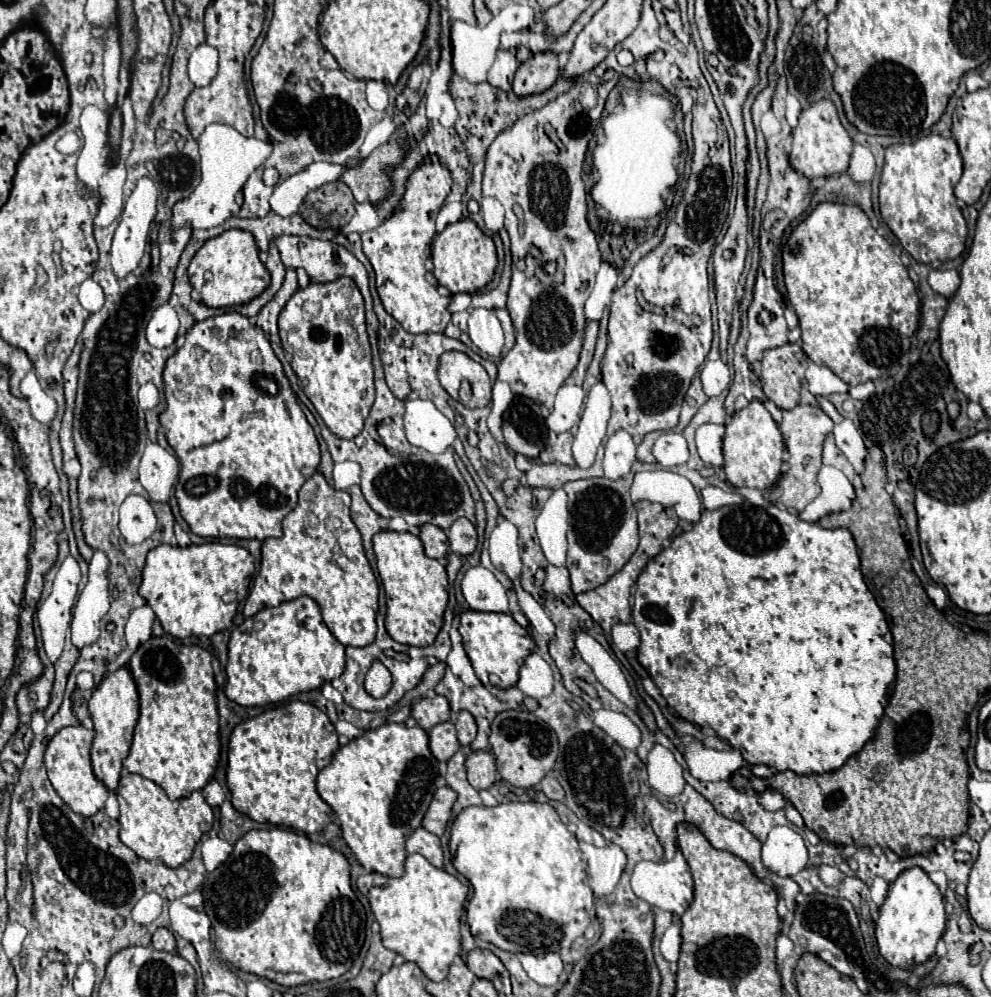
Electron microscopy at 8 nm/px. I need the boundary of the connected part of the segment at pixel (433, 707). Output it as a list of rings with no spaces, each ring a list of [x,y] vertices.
[[[434,695],[434,697],[424,697],[424,699],[416,701],[412,705],[412,717],[416,719],[416,723],[422,729],[430,731],[434,725],[448,721],[452,717],[452,711],[450,711],[446,697]]]

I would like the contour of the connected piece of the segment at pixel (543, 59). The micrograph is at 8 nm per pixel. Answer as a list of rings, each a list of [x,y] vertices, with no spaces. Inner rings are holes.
[[[536,53],[524,61],[514,75],[516,97],[542,93],[552,87],[560,77],[560,65],[556,53]]]

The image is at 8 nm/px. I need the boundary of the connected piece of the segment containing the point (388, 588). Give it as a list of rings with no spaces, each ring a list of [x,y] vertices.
[[[380,531],[372,541],[378,561],[378,575],[388,603],[386,631],[394,641],[404,645],[432,645],[442,627],[442,615],[448,605],[448,575],[444,565],[424,555],[424,545],[418,535]]]

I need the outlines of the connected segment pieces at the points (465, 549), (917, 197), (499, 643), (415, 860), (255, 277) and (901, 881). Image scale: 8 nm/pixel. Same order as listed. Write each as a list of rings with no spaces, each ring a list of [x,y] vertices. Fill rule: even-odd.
[[[464,517],[456,519],[454,525],[446,531],[446,535],[448,535],[448,541],[450,541],[450,551],[460,555],[460,557],[474,553],[474,549],[478,545],[476,527],[472,525],[472,521],[468,521]]]
[[[928,133],[914,143],[898,143],[886,149],[880,177],[880,213],[918,263],[950,261],[966,247],[968,227],[954,197],[954,185],[960,177],[962,157],[952,137]]]
[[[464,611],[462,617],[460,617],[458,631],[462,635],[462,645],[466,649],[466,655],[470,657],[478,679],[485,686],[493,685],[506,688],[516,685],[520,665],[524,663],[528,653],[532,653],[534,641],[532,641],[532,635],[512,619],[512,615],[508,615],[508,613]],[[493,673],[494,683],[491,683],[490,675]]]
[[[420,853],[406,857],[402,877],[390,877],[382,887],[368,893],[376,921],[380,923],[382,943],[406,961],[414,961],[428,979],[442,981],[448,967],[460,953],[460,917],[468,887],[444,869],[428,863]]]
[[[230,229],[222,235],[208,239],[188,267],[190,285],[200,293],[206,307],[232,307],[244,305],[258,297],[270,285],[270,273],[258,259],[258,247],[248,231]]]
[[[920,867],[904,869],[898,879],[890,885],[884,905],[880,907],[880,919],[876,921],[876,943],[880,955],[892,965],[908,969],[912,965],[924,963],[934,955],[936,943],[946,927],[944,895],[938,885]]]

